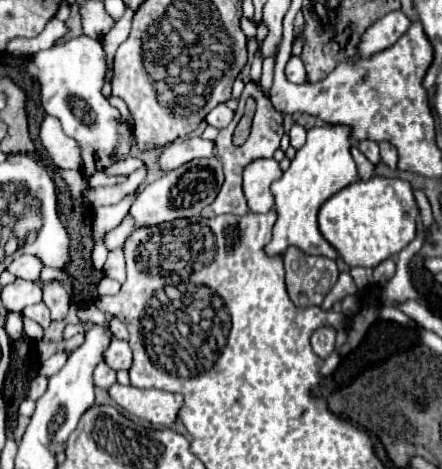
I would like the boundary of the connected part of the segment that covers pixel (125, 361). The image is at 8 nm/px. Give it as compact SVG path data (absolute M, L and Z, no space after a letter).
M111 335L111 345L105 349L105 363L119 371L119 369L129 369L131 367L131 349L129 343L123 339L117 339Z

